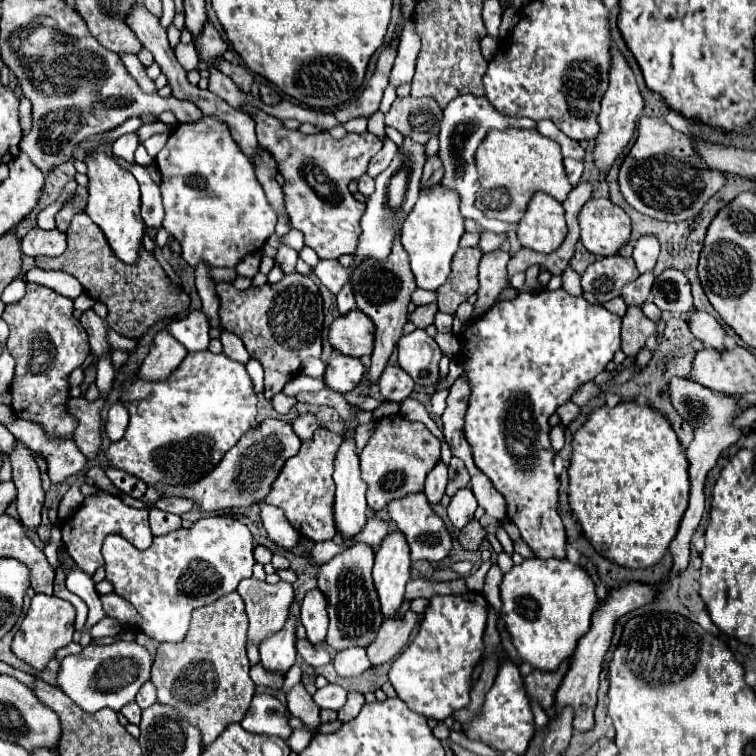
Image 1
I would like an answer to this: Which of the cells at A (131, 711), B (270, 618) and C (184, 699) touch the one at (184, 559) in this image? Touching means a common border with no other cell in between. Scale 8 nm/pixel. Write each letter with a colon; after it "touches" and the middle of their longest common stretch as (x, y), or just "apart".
A: apart
B: touches (241, 580)
C: touches (191, 616)

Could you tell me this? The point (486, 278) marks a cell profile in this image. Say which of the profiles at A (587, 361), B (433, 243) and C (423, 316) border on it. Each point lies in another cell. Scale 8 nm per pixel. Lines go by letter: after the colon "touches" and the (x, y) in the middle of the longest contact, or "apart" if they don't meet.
A: touches (484, 313)
B: apart
C: apart

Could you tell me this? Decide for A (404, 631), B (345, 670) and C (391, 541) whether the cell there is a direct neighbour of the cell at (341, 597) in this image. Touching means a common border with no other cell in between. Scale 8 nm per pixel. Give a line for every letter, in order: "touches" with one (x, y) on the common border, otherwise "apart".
A: touches (376, 633)
B: touches (350, 647)
C: touches (374, 588)

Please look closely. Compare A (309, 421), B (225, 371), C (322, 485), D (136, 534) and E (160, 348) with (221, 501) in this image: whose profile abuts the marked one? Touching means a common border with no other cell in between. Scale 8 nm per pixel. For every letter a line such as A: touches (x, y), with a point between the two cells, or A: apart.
A: touches (295, 432)
B: touches (212, 469)
C: touches (280, 469)
D: apart
E: apart

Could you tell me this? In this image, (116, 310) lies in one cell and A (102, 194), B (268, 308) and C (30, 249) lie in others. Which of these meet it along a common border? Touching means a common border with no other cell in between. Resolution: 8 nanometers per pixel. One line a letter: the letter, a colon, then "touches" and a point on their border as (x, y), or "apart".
A: touches (109, 244)
B: apart
C: touches (56, 255)

